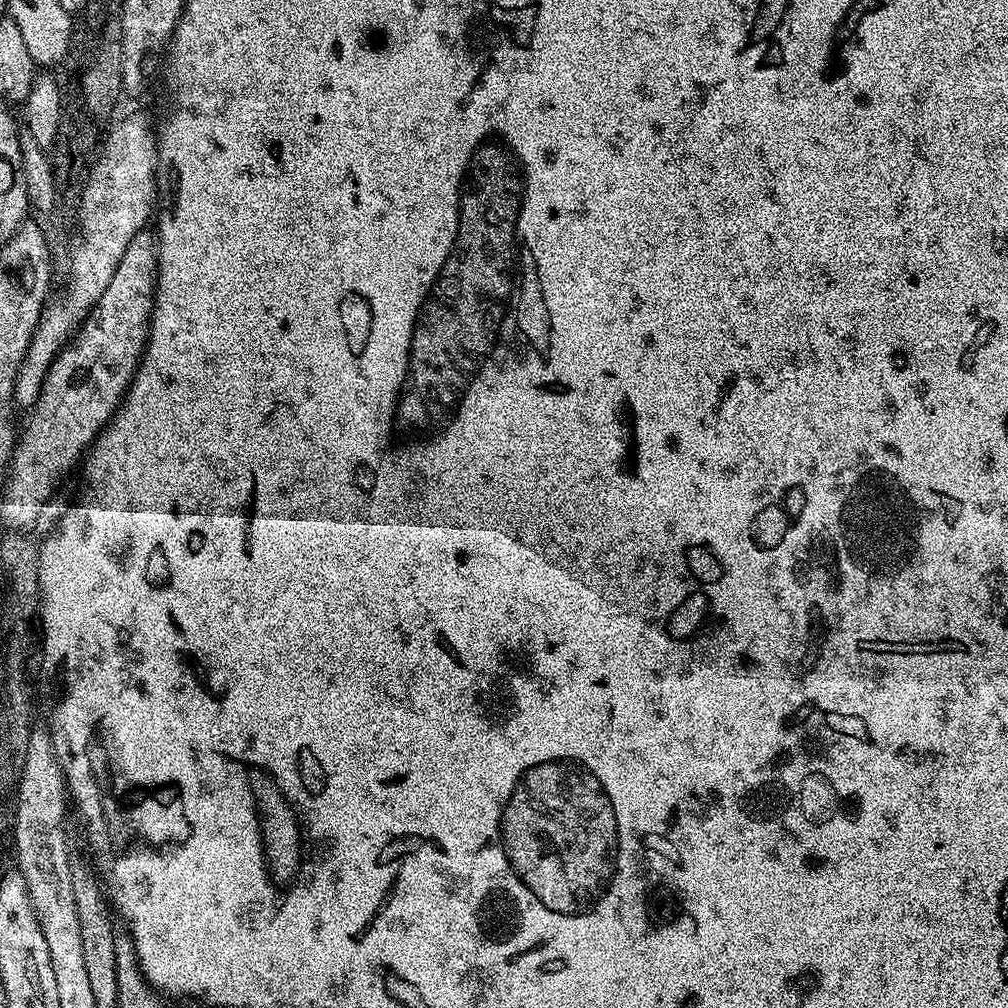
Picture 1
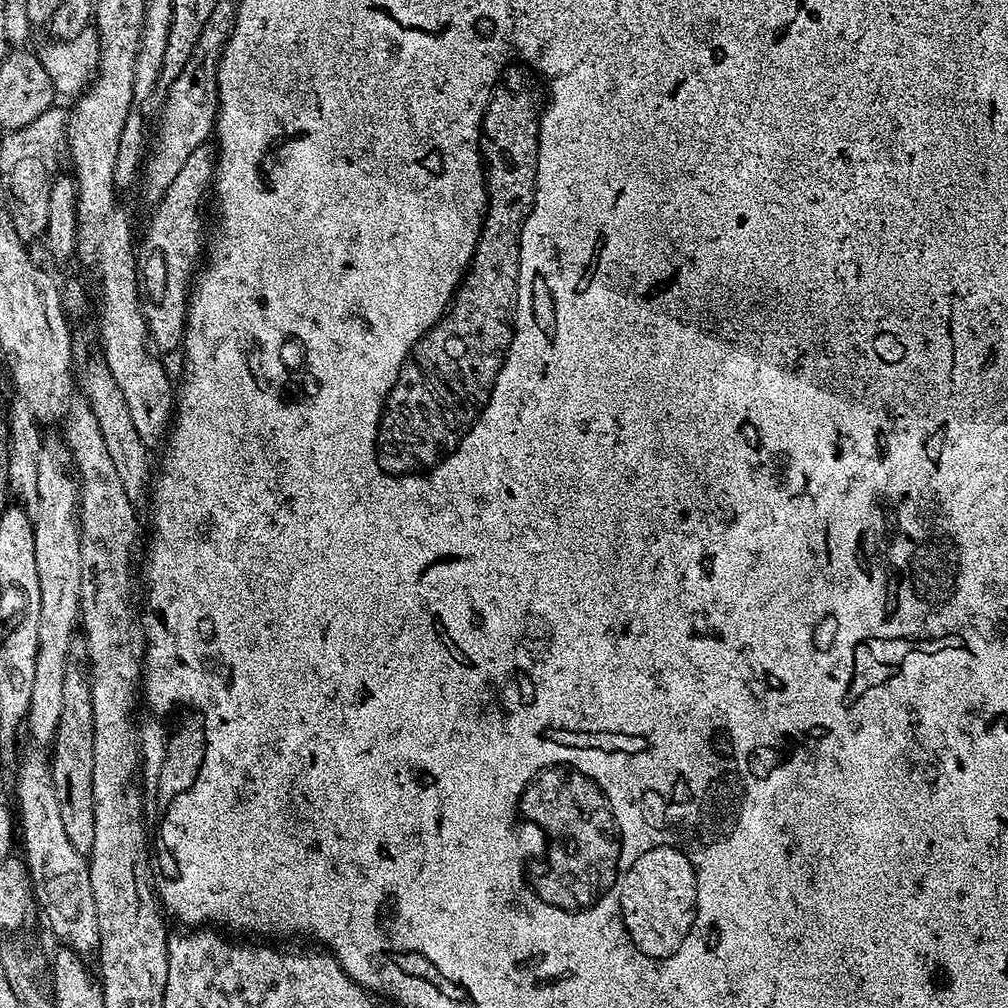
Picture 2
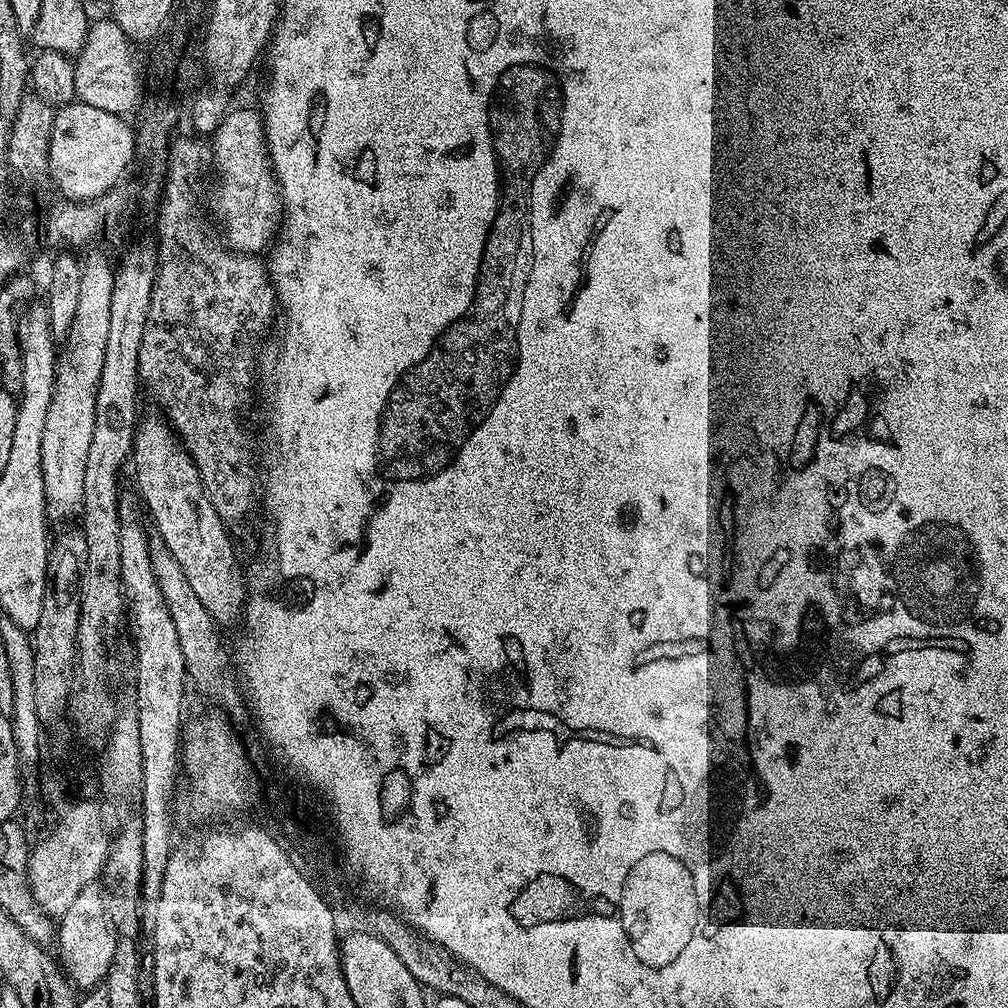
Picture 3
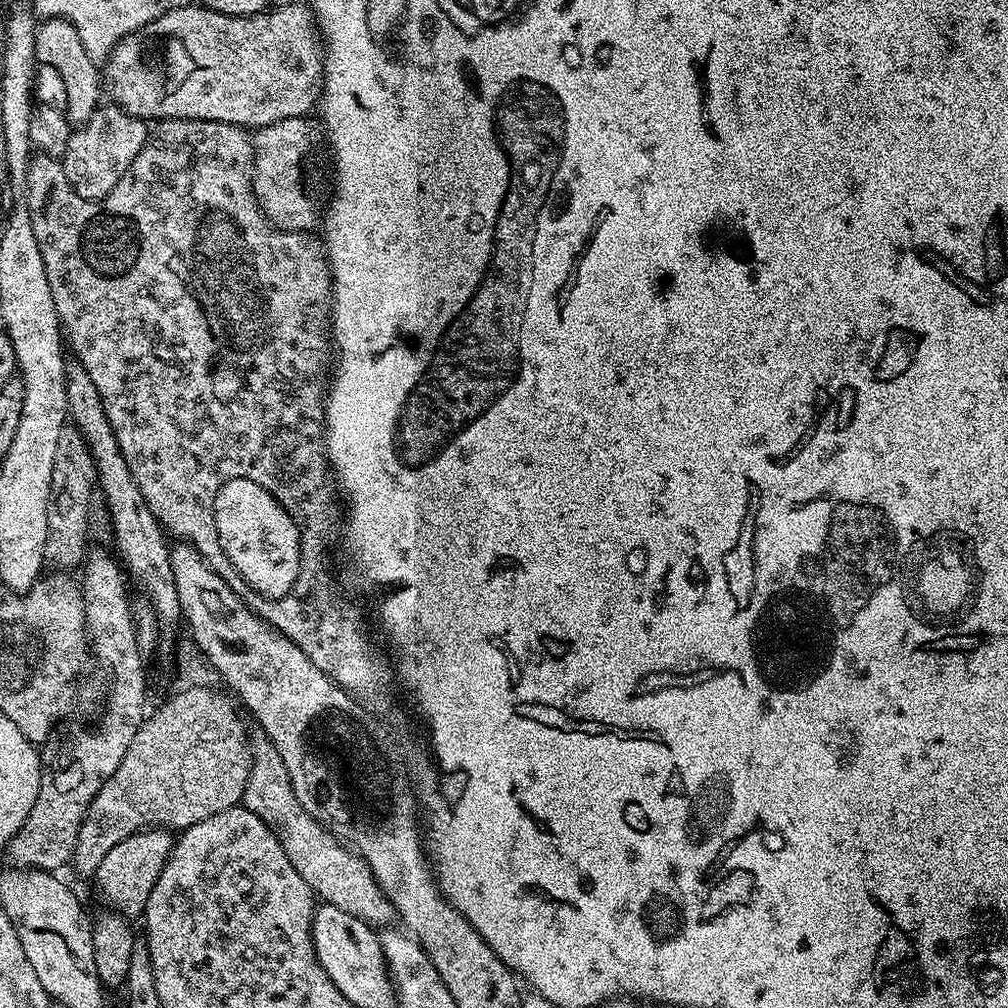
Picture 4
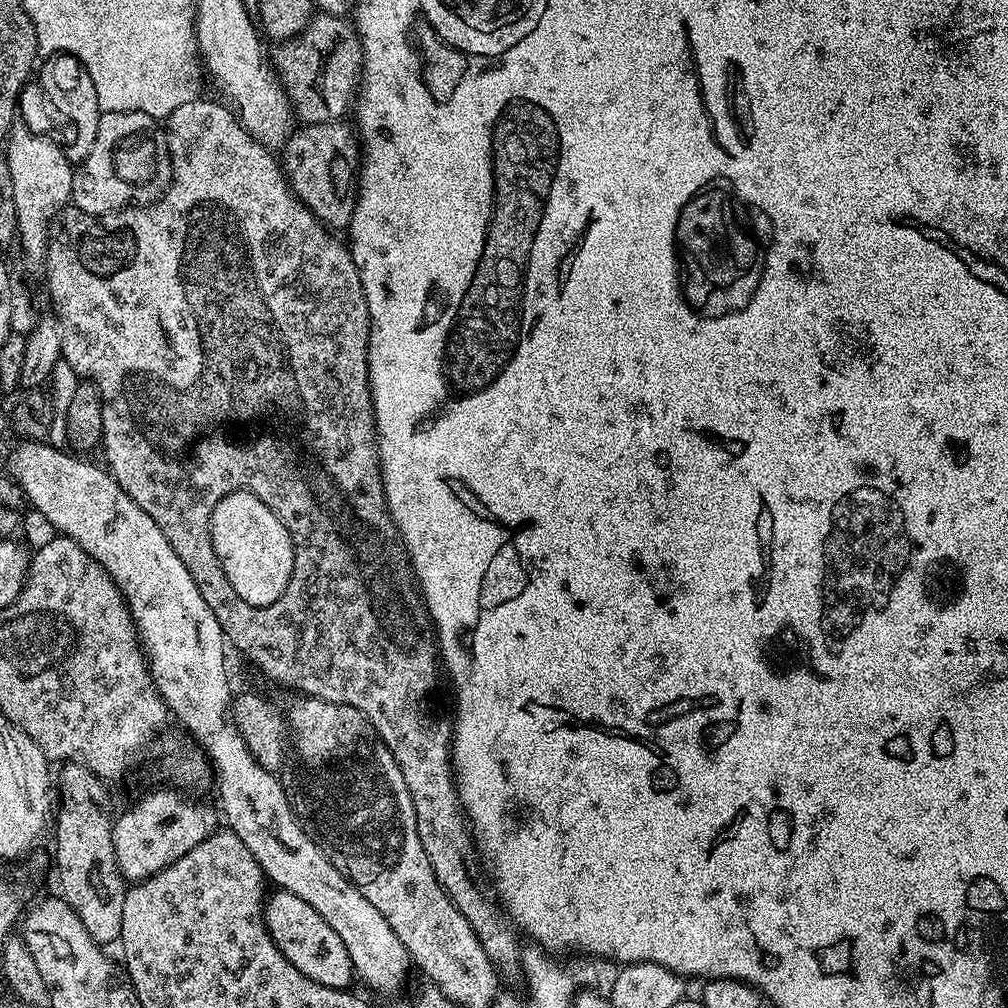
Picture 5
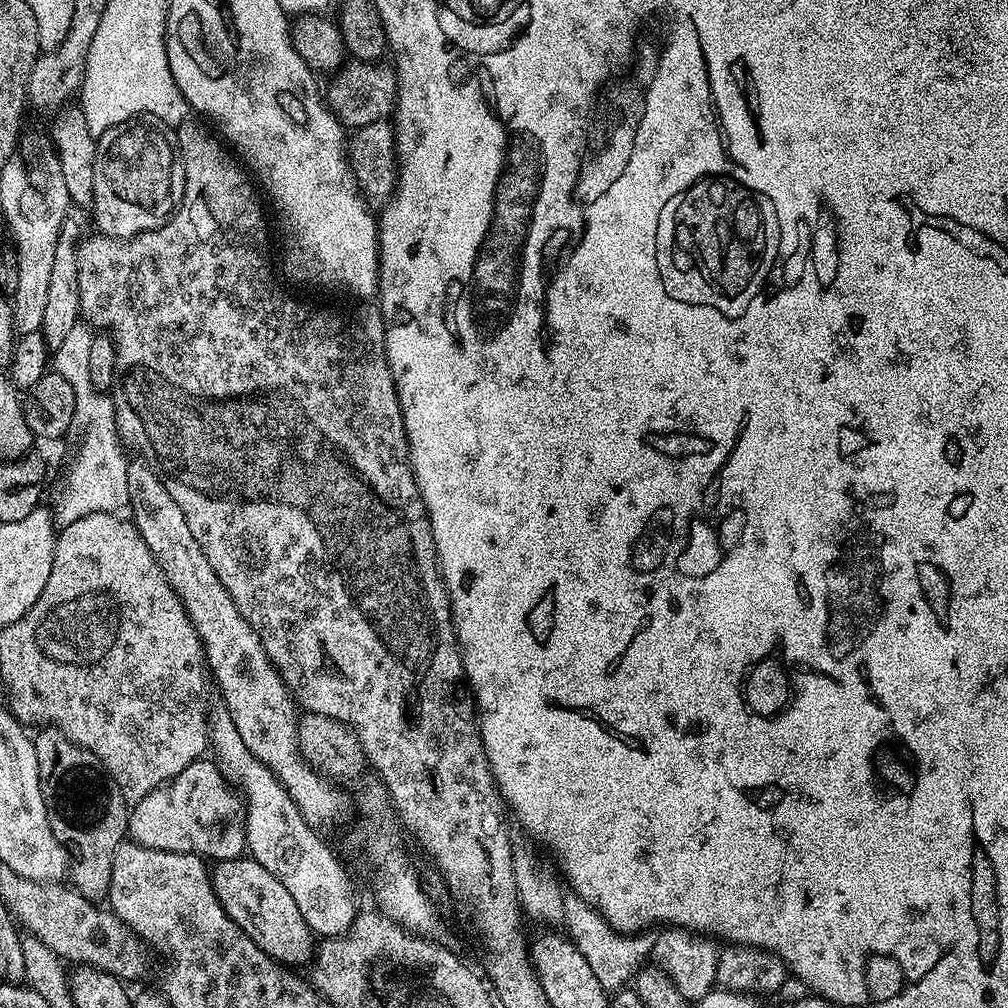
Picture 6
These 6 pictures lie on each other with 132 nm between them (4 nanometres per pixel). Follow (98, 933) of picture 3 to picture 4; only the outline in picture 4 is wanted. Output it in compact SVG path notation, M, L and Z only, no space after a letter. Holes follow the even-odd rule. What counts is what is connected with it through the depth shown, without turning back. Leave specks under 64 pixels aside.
M159 826L146 828L118 842L118 846L114 846L114 850L110 850L106 858L102 858L94 874L96 888L100 891L101 898L108 903L105 905L125 918L143 917L150 890L154 890L154 882L158 882L168 857L172 854L173 843L173 833Z

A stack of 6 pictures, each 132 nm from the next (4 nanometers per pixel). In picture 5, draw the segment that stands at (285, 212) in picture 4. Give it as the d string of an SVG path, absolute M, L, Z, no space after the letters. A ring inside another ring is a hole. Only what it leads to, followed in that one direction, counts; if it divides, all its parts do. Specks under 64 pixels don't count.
M338 119L321 124L304 124L293 131L282 148L282 167L292 193L321 224L332 230L347 229L352 223L362 159L357 129L351 123L344 123L348 122Z

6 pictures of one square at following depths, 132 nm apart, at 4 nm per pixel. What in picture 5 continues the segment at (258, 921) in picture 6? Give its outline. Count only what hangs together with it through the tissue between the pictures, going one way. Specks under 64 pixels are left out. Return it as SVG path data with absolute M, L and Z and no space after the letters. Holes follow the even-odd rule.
M276 890L267 897L264 905L264 925L268 928L273 942L282 950L282 954L306 978L318 982L327 988L339 988L341 990L349 987L348 983L354 980L354 969L352 959L342 946L342 938L334 934L330 922L310 906L310 902L302 902L298 894L290 894L283 890Z

